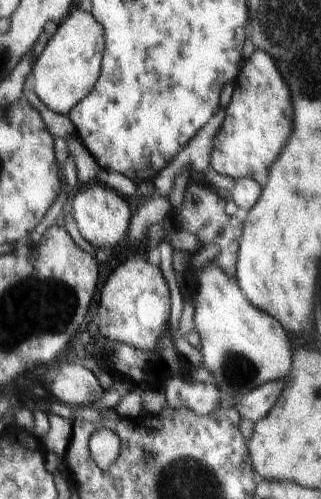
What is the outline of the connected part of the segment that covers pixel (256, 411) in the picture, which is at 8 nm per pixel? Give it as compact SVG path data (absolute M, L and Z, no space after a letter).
M282 379L262 384L251 392L244 393L236 401L236 409L241 418L250 419L252 423L261 420L272 409L284 386L285 381Z

